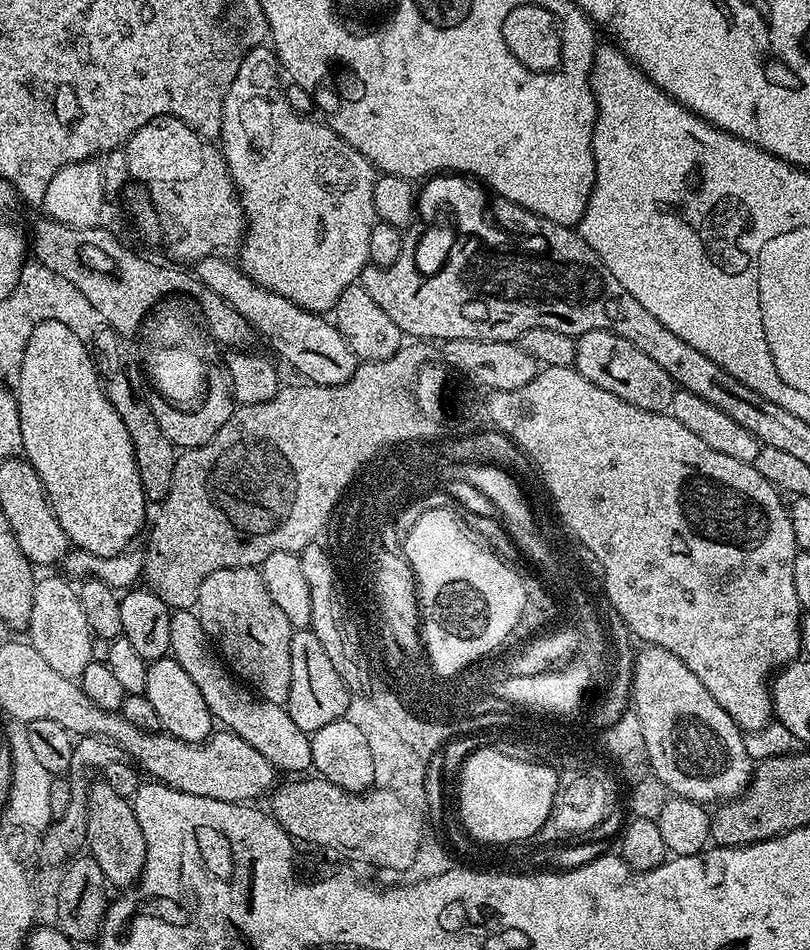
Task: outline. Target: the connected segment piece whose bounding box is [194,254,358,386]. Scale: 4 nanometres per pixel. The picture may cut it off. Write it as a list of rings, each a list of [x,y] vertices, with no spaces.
[[[223,255],[208,256],[205,260],[197,260],[194,264],[194,275],[214,294],[218,294],[257,333],[268,339],[268,344],[293,368],[301,372],[305,381],[322,386],[338,386],[346,384],[356,373],[358,359],[354,350],[346,342],[331,319],[319,312],[308,312],[302,306],[290,302],[284,296],[259,288],[253,280],[244,275],[235,263],[223,260]]]

